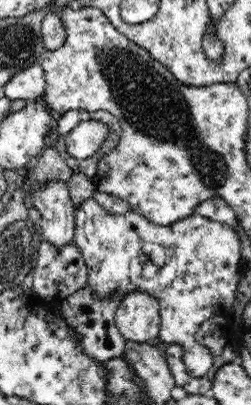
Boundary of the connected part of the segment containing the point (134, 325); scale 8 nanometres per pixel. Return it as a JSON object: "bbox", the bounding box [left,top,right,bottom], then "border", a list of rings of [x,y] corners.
{"bbox":[115,291,160,343],"border":[[[140,291],[128,293],[115,312],[116,326],[124,338],[139,343],[158,336],[160,320],[160,301]]]}

